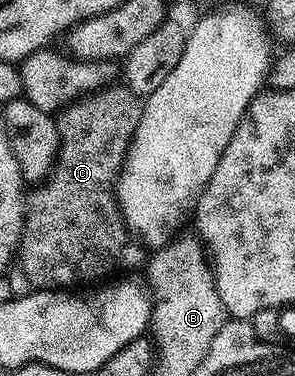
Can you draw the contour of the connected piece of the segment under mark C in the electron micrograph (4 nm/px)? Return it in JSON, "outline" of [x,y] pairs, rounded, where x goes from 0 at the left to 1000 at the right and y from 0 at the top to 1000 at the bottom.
{"outline":[[[369,223],[237,271],[200,295],[190,338],[203,354],[203,404],[190,439],[159,479],[105,497],[88,527],[81,614],[68,630],[61,707],[68,697],[112,763],[139,771],[258,766],[268,750],[312,755],[380,734],[363,729],[390,718],[420,718],[458,697],[492,694],[492,657],[468,649],[447,614],[424,601],[386,503],[386,487],[420,449],[420,418],[434,412],[447,364],[475,327],[478,290],[478,253],[437,229]]]}

